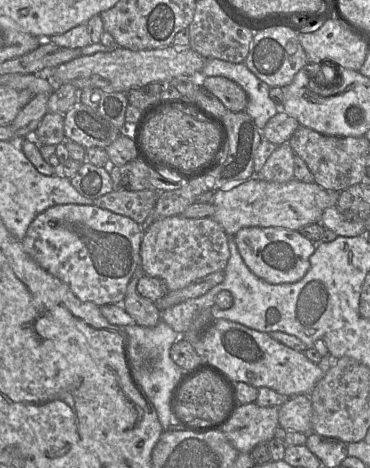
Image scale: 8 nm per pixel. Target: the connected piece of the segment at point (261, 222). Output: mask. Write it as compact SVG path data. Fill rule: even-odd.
M254 176L226 189L215 191L213 197L215 212L212 218L221 225L227 235L233 237L240 229L245 227L281 227L299 231L309 224L320 223L324 210L336 205L338 194L339 192L323 189L315 182L304 183L294 178L285 183L276 183Z

